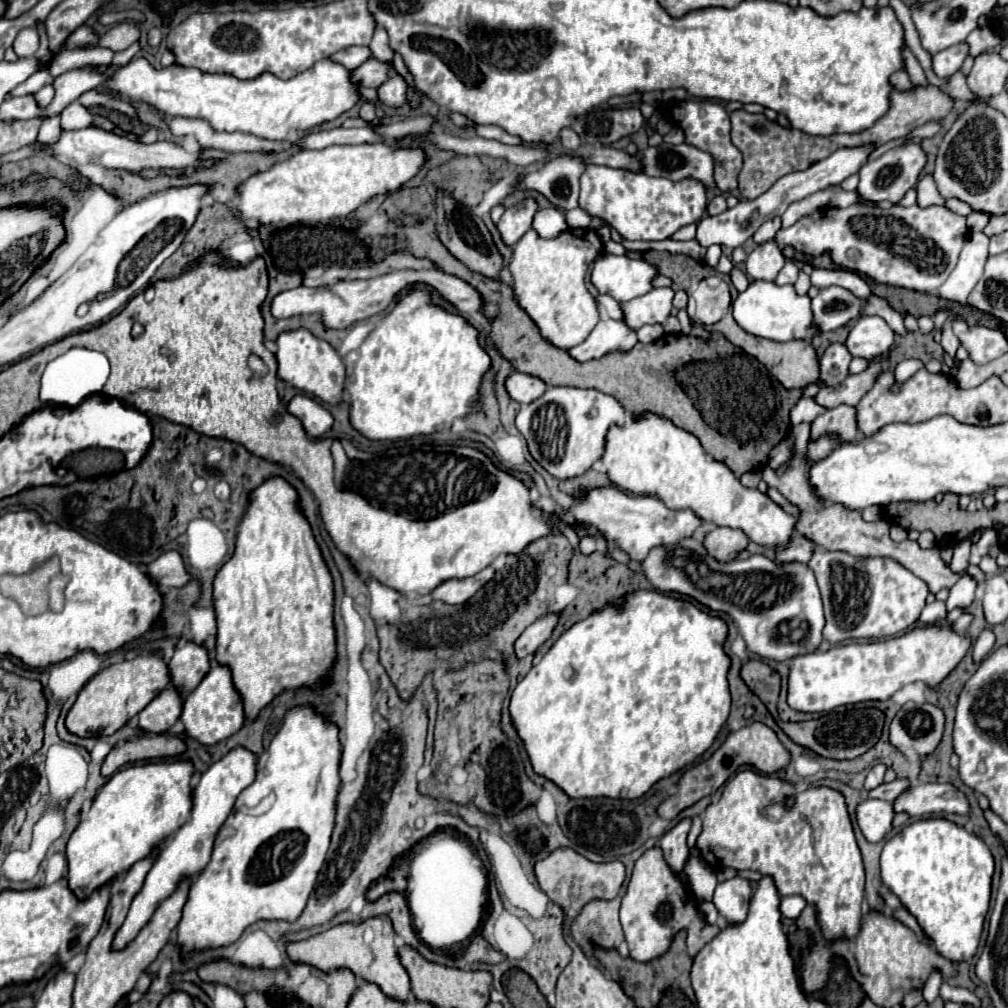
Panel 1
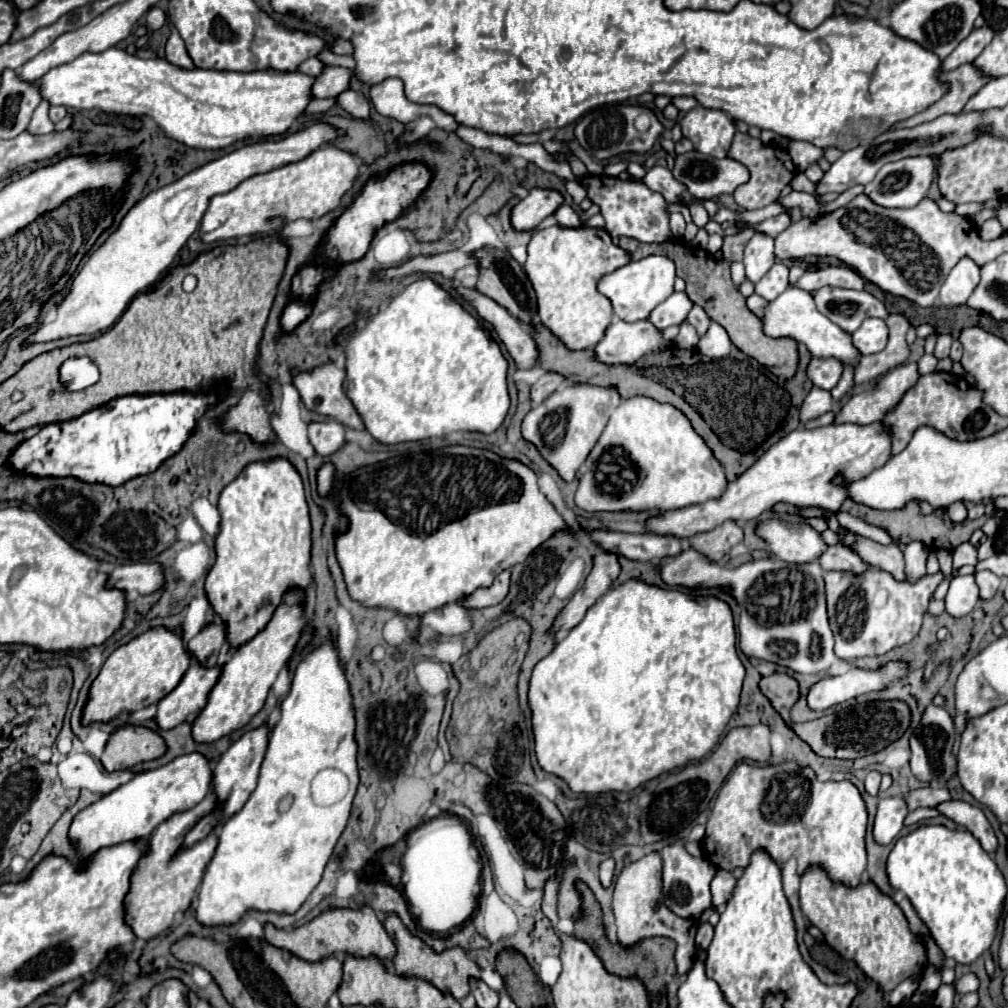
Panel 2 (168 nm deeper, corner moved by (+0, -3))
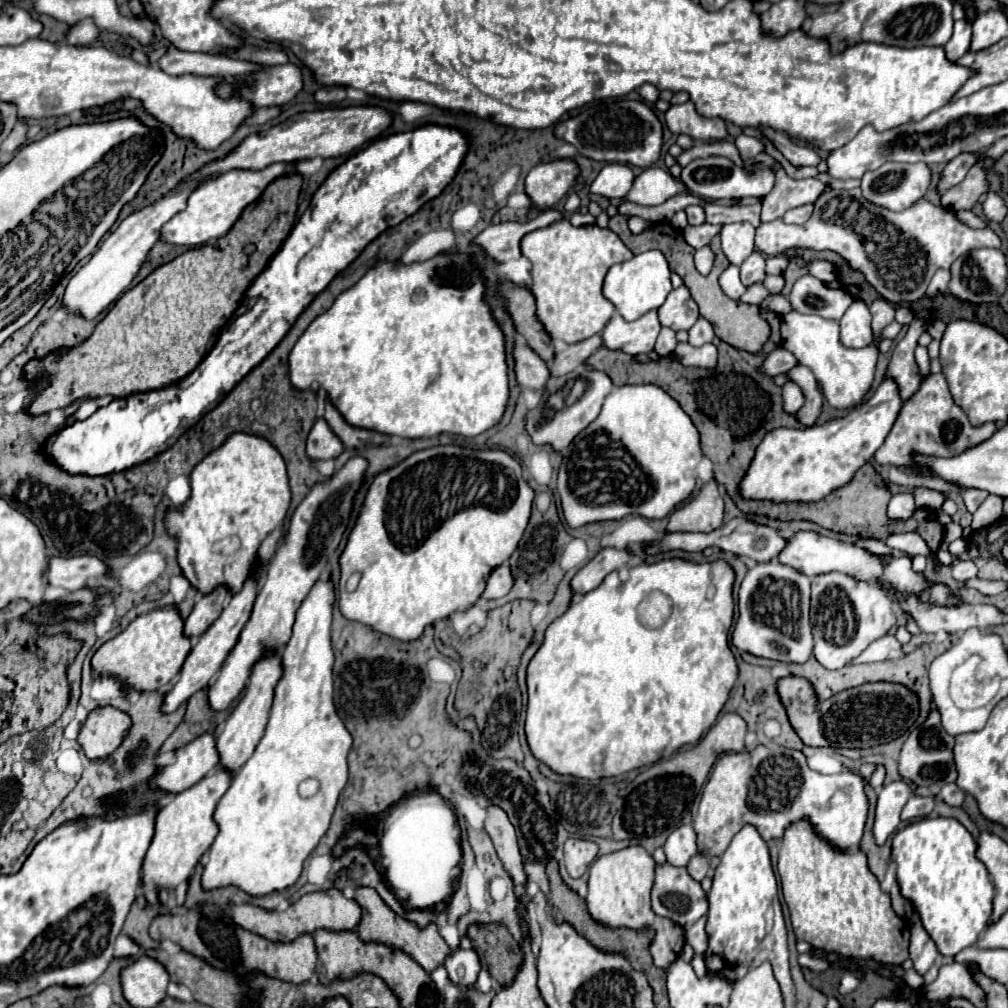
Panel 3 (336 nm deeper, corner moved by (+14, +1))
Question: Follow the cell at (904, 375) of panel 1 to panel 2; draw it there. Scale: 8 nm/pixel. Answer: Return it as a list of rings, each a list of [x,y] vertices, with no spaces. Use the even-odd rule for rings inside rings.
[[[924,353],[924,357],[918,361],[918,367],[920,367],[920,373],[926,375],[926,373],[932,373],[936,369],[936,363],[938,359],[934,357],[934,353]]]

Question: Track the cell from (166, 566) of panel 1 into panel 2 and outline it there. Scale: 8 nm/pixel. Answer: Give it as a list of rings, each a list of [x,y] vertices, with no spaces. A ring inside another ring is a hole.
[[[130,563],[130,565],[118,565],[108,573],[106,587],[118,589],[124,593],[138,593],[146,595],[152,591],[162,589],[164,575],[160,565],[156,563]]]

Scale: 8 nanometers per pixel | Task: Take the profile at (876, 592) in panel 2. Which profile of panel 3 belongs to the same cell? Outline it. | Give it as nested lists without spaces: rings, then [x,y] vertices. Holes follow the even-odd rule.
[[[832,571],[812,577],[810,623],[818,663],[826,669],[840,669],[896,625],[896,611],[880,585]]]

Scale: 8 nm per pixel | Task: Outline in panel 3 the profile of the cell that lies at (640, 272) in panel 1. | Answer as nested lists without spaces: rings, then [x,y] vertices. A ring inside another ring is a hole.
[[[644,251],[640,255],[634,255],[630,261],[616,263],[608,269],[602,293],[604,297],[616,307],[616,311],[626,319],[634,321],[640,315],[644,315],[650,309],[658,309],[660,303],[664,303],[668,291],[672,291],[670,275],[668,275],[668,261],[660,251]]]

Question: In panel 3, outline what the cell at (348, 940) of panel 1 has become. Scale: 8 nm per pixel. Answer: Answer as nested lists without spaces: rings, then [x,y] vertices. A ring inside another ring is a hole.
[[[338,889],[308,893],[308,895],[304,895],[300,901],[296,901],[294,905],[290,905],[282,913],[264,911],[264,909],[254,907],[254,905],[230,905],[230,907],[232,907],[232,919],[234,919],[236,925],[240,925],[246,931],[256,933],[260,937],[266,937],[270,941],[282,941],[282,943],[290,943],[290,941],[298,939],[300,935],[314,933],[318,929],[326,929],[326,931],[356,931],[358,925],[360,925],[360,919],[362,919],[360,905],[356,901],[352,901],[352,899],[346,899],[342,895],[342,891],[338,891]]]

